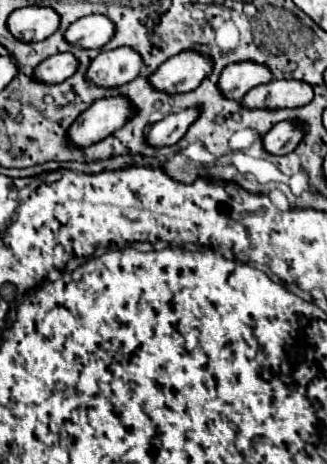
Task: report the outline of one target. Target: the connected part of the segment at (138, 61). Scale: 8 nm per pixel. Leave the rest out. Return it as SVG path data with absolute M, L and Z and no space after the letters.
M120 46L108 52L100 52L88 68L88 78L104 88L122 86L134 80L140 74L142 66L142 56L134 48Z

